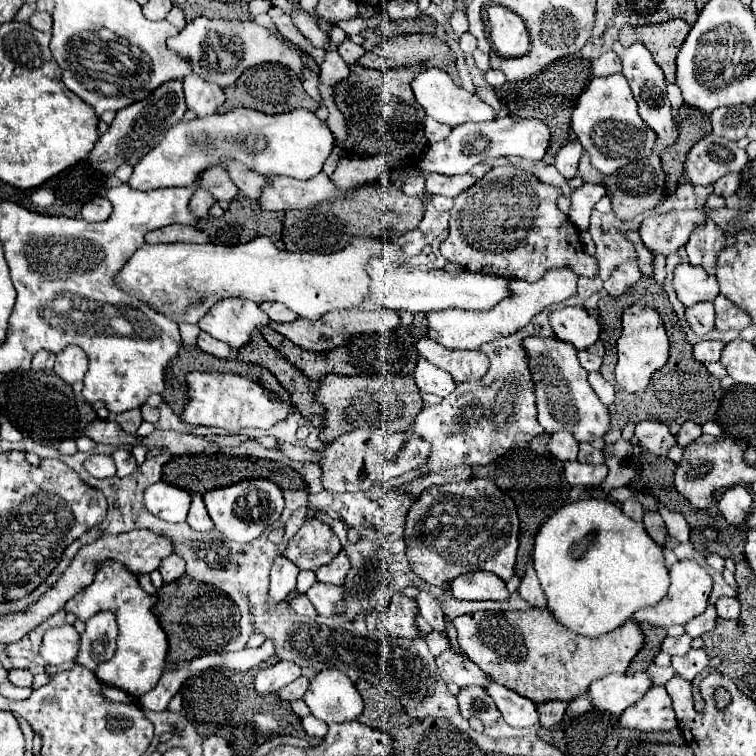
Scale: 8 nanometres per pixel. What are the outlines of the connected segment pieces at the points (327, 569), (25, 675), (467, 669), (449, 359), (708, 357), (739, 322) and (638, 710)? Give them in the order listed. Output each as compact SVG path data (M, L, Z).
M340 552L330 564L324 564L316 570L316 580L322 580L326 584L340 586L344 582L344 576L348 572L348 558Z
M10 670L10 676L8 678L16 686L28 686L28 688L32 688L34 674L30 670Z
M446 650L436 658L440 676L444 682L454 682L460 688L466 686L486 686L490 680L488 674L484 674L474 662L468 660L468 656L462 656L454 650Z
M420 338L418 354L452 374L454 382L480 380L488 372L488 358L478 350L448 350L430 338Z
M702 340L694 346L694 358L702 364L718 362L722 348L724 348L724 342L720 342L720 340Z
M716 296L714 308L716 308L716 330L720 332L738 330L740 332L746 326L750 326L750 316L746 316L744 310L730 304L730 300L726 300L724 296Z
M652 686L650 692L636 704L628 706L620 718L620 728L634 728L640 732L662 732L678 726L676 714L672 710L672 700L664 686Z

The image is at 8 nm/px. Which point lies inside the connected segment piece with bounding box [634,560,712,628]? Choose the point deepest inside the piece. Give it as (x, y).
(690, 584)

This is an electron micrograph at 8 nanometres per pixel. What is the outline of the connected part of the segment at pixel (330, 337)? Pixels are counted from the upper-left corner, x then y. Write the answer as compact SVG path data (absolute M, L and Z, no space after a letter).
M336 310L336 312L328 312L326 316L322 316L322 320L316 320L316 322L310 322L306 318L298 318L298 320L288 322L288 324L270 322L268 326L304 350L312 350L312 352L326 350L328 352L328 350L342 346L344 340L352 334L392 330L392 328L400 326L400 318L398 318L398 312L390 312L390 310Z

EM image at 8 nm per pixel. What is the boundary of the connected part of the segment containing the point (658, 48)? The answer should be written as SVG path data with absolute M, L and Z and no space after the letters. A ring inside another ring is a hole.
M668 20L662 24L654 24L654 60L664 70L666 82L674 82L676 76L676 56L678 46L684 42L684 34L690 32L690 24L682 20ZM678 30L678 40L676 40Z

